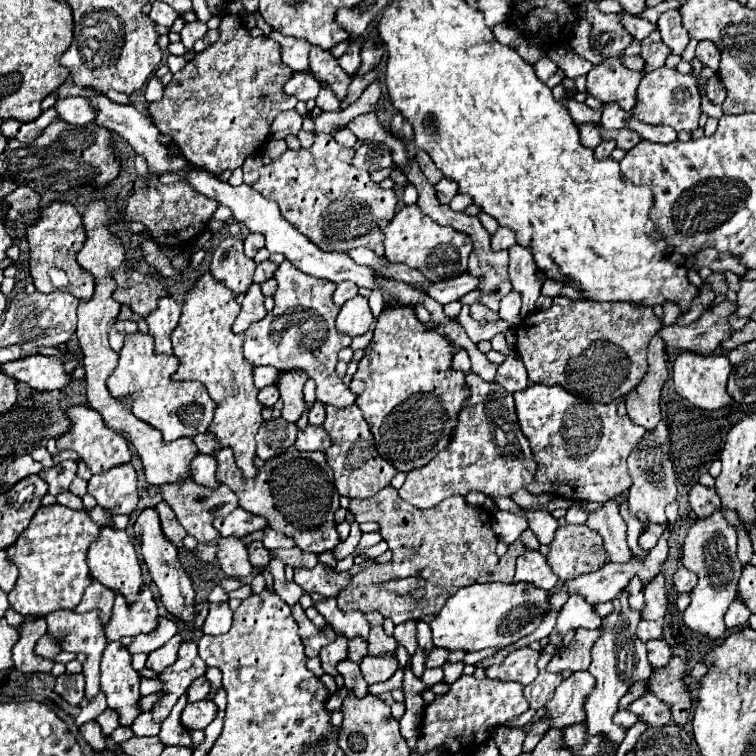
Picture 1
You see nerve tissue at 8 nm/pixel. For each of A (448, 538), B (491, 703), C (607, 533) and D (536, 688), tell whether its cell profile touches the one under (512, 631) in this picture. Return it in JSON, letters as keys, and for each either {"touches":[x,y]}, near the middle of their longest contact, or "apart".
{"A":{"touches":[470,585]},"B":"apart","C":"apart","D":"apart"}

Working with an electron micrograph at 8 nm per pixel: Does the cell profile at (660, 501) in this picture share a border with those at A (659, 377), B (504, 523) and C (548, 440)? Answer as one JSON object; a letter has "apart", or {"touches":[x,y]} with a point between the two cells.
{"A":{"touches":[655,426]},"B":"apart","C":{"touches":[628,458]}}

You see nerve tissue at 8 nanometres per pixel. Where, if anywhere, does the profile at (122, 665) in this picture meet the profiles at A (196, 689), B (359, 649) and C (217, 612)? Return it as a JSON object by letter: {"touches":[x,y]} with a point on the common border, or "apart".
{"A":"apart","B":"apart","C":"apart"}

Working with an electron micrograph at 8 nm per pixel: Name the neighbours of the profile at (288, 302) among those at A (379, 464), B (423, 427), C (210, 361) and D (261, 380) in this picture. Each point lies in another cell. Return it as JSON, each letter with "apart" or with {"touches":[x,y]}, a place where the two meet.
{"A":{"touches":[339,407]},"B":{"touches":[353,393]},"C":{"touches":[243,354]},"D":{"touches":[270,366]}}

